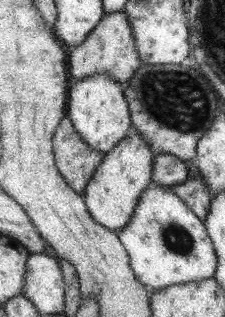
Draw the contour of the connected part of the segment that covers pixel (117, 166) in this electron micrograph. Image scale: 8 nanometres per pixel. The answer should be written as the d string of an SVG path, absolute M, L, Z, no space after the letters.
M139 132L135 135L127 134L116 147L104 155L83 193L87 210L97 224L115 233L129 224L141 194L153 185L152 166L155 157Z

